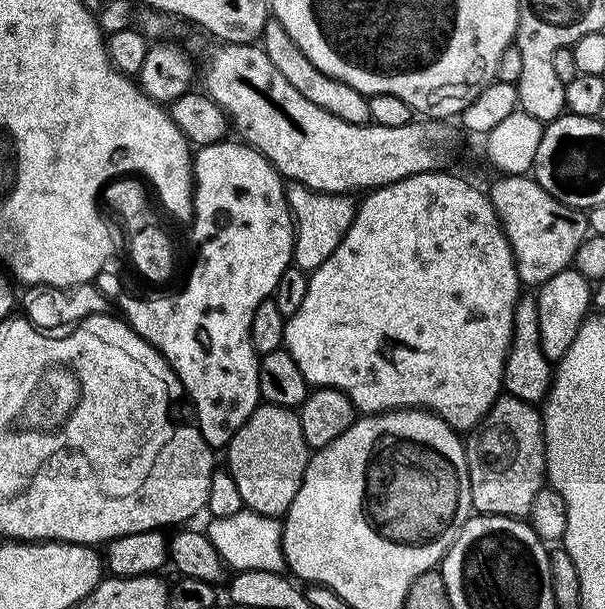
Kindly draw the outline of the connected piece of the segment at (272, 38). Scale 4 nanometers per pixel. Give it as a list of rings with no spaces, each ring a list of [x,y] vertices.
[[[269,19],[264,28],[262,48],[264,54],[270,59],[270,63],[274,63],[274,67],[278,67],[278,72],[301,95],[306,95],[306,99],[310,99],[310,103],[314,103],[314,107],[322,107],[322,111],[330,111],[330,115],[334,115],[346,123],[366,125],[371,122],[368,97],[354,87],[318,71],[318,67],[314,67],[314,63],[310,63],[310,59],[306,59],[306,55],[302,55],[302,47],[298,47],[298,43],[294,43],[294,39],[290,39],[290,35],[286,35],[286,27],[282,27],[282,23]]]

